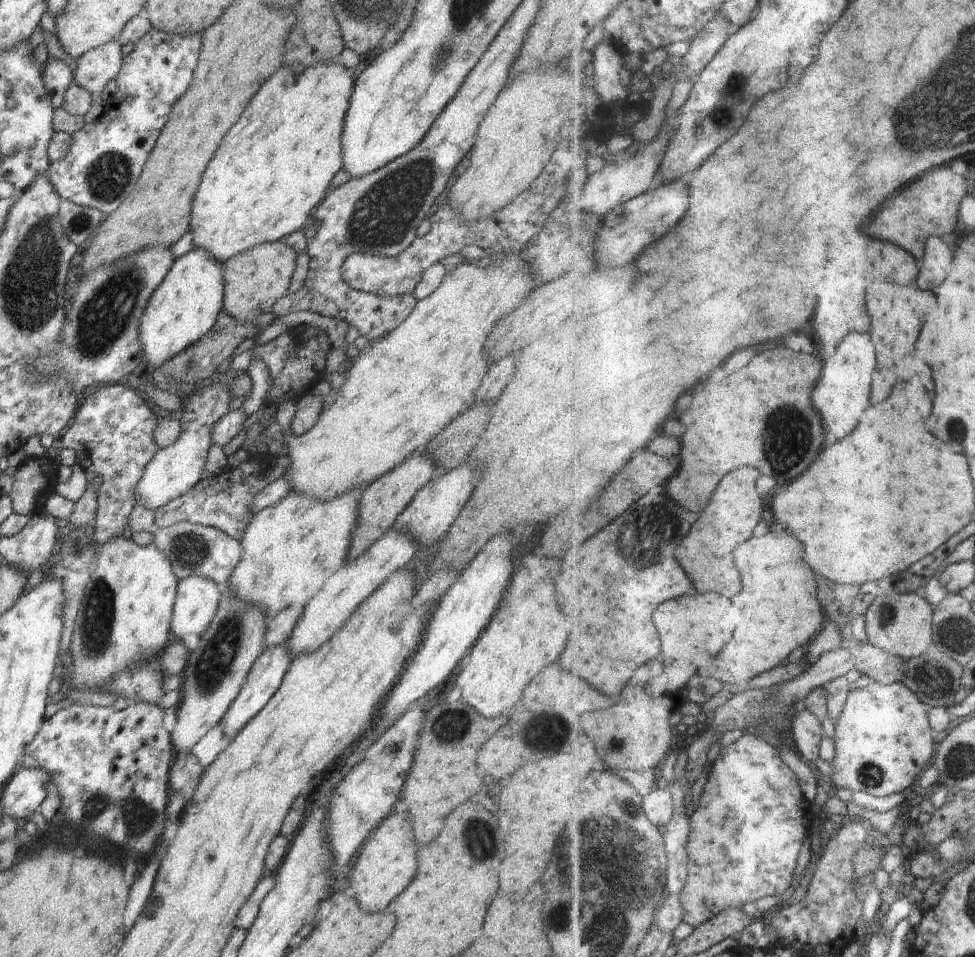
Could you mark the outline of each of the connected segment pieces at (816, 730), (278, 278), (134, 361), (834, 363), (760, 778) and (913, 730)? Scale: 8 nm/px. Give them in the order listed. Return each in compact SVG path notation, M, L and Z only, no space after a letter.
M810 709L791 717L788 732L793 734L804 759L816 762L820 758L820 746L825 733L821 718Z
M280 241L260 243L229 258L223 271L223 309L240 322L253 321L262 312L269 312L274 303L288 294L296 261L297 252Z
M166 247L150 248L144 252L132 254L132 258L124 258L116 262L116 266L104 266L90 274L80 282L78 294L72 302L72 310L68 314L68 324L62 332L60 350L50 358L39 357L31 363L37 375L53 375L60 373L73 384L78 396L84 397L98 386L118 382L126 374L134 374L142 368L139 322L152 291L164 280L166 273L175 260L171 249Z
M854 332L840 344L836 356L828 360L828 366L824 370L824 382L820 382L820 386L816 388L816 408L820 410L820 414L824 414L824 424L828 426L828 432L836 432L838 438L846 438L858 428L862 414L870 408L876 368L878 356L870 334Z
M745 732L742 738L727 747L723 747L720 756L714 764L714 772L710 776L710 782L704 792L704 800L700 810L692 816L692 836L690 836L690 882L681 892L683 905L685 908L684 921L694 926L696 929L705 922L711 921L714 916L723 913L728 908L744 908L750 902L758 902L760 898L766 896L782 896L788 888L794 886L796 874L800 874L800 854L804 854L804 842L812 838L812 826L816 826L816 806L808 800L808 796L802 790L799 774L784 760L781 750L774 748L771 741L768 742L764 736Z
M872 680L867 687L854 689L846 708L836 724L836 756L832 761L833 788L848 788L865 791L879 797L887 797L896 792L908 790L920 774L930 766L936 754L936 740L932 732L930 708L906 683L884 684Z

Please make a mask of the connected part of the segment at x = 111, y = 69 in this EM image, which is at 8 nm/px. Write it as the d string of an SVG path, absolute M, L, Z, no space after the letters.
M117 40L89 50L78 57L73 67L73 83L98 100L104 86L116 78L123 65L122 46Z

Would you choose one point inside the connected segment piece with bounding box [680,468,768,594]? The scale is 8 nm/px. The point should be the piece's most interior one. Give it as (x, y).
(709, 552)

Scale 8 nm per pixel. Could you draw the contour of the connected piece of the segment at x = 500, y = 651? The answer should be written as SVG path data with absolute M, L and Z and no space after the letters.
M557 550L542 558L526 554L492 620L466 655L456 686L462 692L461 698L483 717L502 715L504 710L512 708L522 698L526 684L536 678L544 666L556 662L566 648L572 622L560 612L554 598L554 578L560 572L560 565L562 559Z

